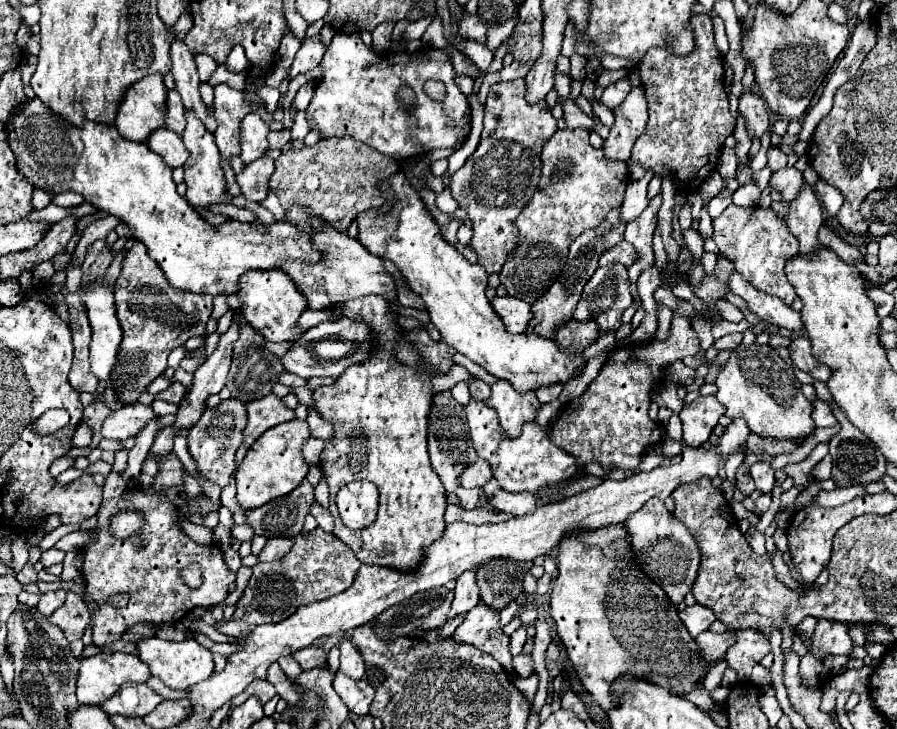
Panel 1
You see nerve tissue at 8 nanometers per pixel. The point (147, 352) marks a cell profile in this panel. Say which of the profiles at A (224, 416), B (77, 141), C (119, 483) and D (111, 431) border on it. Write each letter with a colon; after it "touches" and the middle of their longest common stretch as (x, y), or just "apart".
A: apart
B: touches (166, 277)
C: apart
D: touches (128, 404)

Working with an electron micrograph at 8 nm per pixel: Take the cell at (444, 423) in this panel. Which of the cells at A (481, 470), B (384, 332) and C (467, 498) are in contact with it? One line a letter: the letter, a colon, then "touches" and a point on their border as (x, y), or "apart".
A: touches (464, 470)
B: touches (429, 455)
C: touches (457, 495)

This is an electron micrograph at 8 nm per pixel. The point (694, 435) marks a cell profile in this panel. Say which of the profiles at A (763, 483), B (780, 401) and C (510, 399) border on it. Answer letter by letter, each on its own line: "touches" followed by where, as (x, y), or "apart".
A: apart
B: touches (721, 404)
C: apart

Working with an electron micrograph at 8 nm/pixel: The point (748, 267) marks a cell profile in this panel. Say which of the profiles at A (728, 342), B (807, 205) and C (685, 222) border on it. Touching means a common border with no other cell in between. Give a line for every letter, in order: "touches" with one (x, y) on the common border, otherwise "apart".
A: apart
B: touches (791, 233)
C: apart

